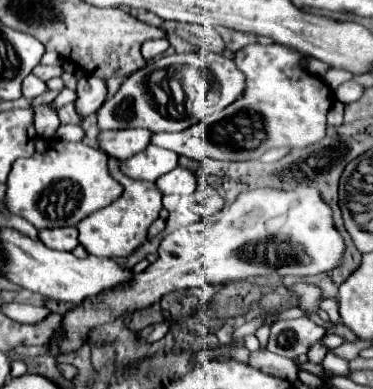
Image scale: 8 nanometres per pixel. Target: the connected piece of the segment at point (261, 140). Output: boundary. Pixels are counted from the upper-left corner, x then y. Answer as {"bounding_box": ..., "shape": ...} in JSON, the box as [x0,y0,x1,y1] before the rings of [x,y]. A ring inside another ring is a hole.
{"bounding_box":[151,44,333,160],"shape":[[[249,44],[247,48],[235,52],[233,62],[245,74],[245,92],[221,112],[211,114],[203,122],[197,122],[183,132],[153,132],[151,144],[195,160],[253,160],[271,148],[307,148],[319,142],[325,136],[325,120],[329,108],[333,106],[333,90],[321,78],[305,72],[301,68],[301,58],[303,56],[299,52],[281,44]]]}

